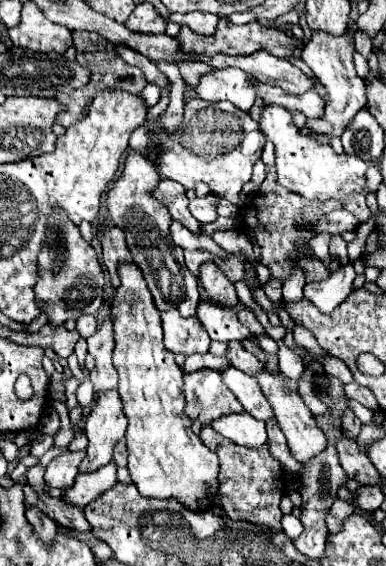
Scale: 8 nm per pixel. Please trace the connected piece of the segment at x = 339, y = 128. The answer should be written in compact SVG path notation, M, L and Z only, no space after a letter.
M314 33L312 39L304 45L302 49L302 61L312 69L316 79L326 87L328 99L324 105L324 117L326 121L308 121L306 127L310 131L322 131L330 133L334 137L340 137L352 117L364 107L366 103L366 85L364 81L356 75L352 55L354 55L354 35L340 35L332 37L328 33Z

